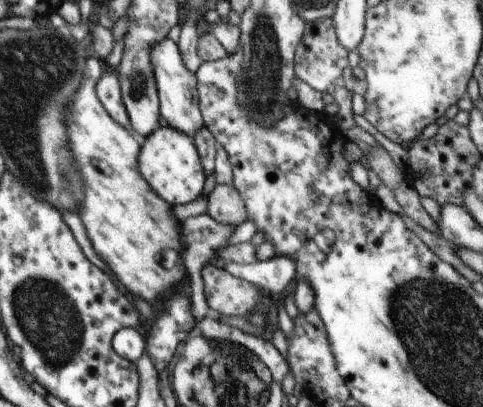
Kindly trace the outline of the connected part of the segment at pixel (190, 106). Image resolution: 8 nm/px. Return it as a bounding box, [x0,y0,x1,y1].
[151,40,204,138]

